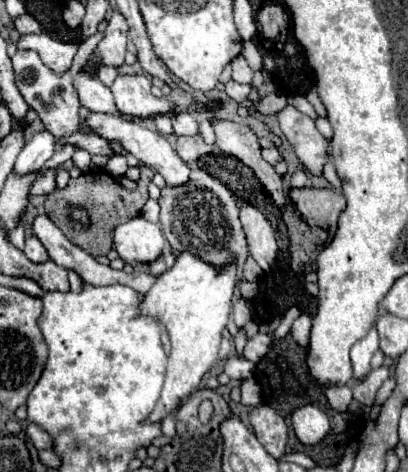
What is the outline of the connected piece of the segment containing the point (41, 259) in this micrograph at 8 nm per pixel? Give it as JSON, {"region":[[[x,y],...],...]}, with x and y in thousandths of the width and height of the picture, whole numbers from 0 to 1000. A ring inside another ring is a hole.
{"region":[[[69,504],[64,508],[64,521],[59,521],[59,538],[69,542],[69,551],[78,551],[78,555],[88,555],[88,559],[108,559],[108,555],[118,555],[123,547],[118,547],[118,534],[113,534],[113,525],[98,517],[98,508],[93,504]]]}

